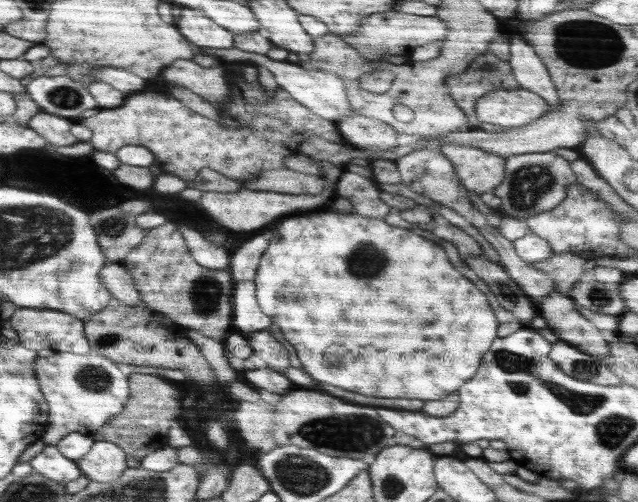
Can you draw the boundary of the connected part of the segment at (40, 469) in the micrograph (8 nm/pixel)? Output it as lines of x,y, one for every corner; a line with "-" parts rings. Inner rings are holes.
45,448
28,462
35,472
44,476
47,480
68,483
77,480
81,475
81,469
76,461
65,458
57,448

